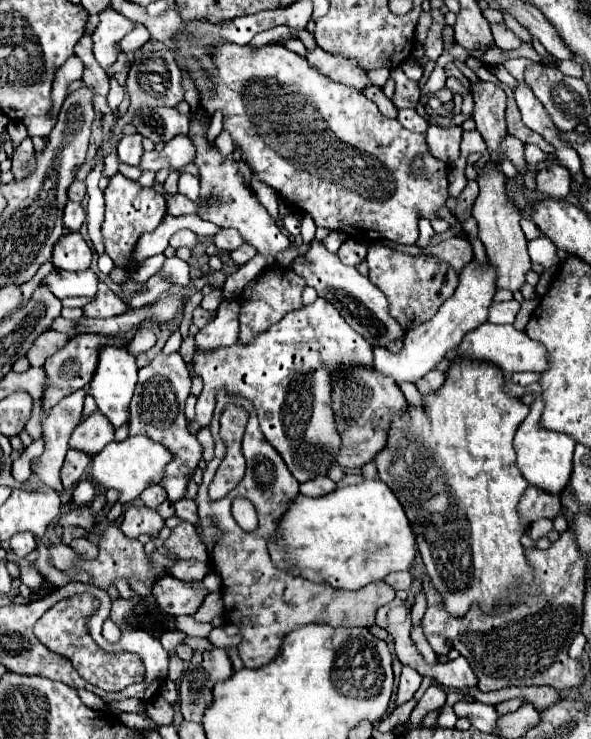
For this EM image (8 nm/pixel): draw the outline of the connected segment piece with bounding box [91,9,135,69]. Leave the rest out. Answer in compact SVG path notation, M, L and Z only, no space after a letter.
M111 9L99 13L99 19L101 19L99 27L91 35L93 55L103 69L109 69L117 61L117 55L121 53L119 41L135 27L135 23L127 21L123 15Z

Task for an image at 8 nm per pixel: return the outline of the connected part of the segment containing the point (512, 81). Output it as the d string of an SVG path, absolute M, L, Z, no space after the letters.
M492 65L490 71L505 85L515 89L518 86L516 79L504 68L503 65Z

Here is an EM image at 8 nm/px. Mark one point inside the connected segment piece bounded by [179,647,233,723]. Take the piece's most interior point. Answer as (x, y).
(206, 668)

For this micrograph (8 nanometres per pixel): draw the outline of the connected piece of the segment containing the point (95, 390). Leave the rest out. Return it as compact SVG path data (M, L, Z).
M105 345L103 349L99 349L99 363L89 383L89 395L97 401L99 411L107 417L113 429L119 429L129 421L129 403L131 403L135 385L137 385L137 365L135 365L135 357L127 351L127 347Z

